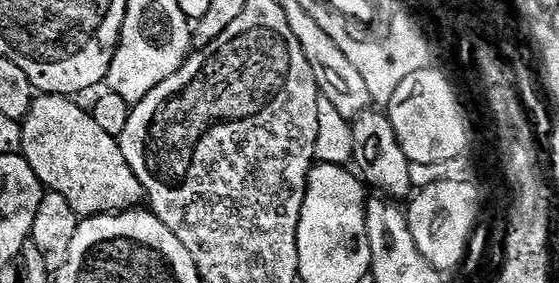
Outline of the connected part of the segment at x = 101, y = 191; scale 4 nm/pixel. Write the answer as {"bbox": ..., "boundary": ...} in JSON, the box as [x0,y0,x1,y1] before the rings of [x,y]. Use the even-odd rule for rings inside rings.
{"bbox":[22,95,145,217],"boundary":[[[45,95],[33,98],[30,113],[22,121],[22,141],[24,142],[22,154],[26,161],[30,161],[30,169],[43,183],[48,191],[58,193],[70,201],[77,215],[87,217],[90,215],[106,215],[118,211],[136,209],[145,202],[144,187],[134,177],[130,165],[126,165],[126,157],[122,157],[122,149],[117,136],[106,133],[94,121],[94,117],[87,110],[84,111],[71,98],[63,95]]]}

